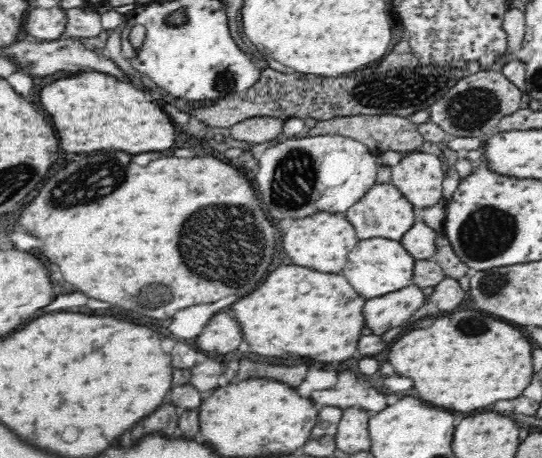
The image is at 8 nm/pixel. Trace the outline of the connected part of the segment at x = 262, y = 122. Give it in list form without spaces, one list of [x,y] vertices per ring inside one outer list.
[[[250,117],[244,119],[229,130],[229,136],[251,145],[256,143],[275,142],[283,131],[284,120],[277,117]]]

